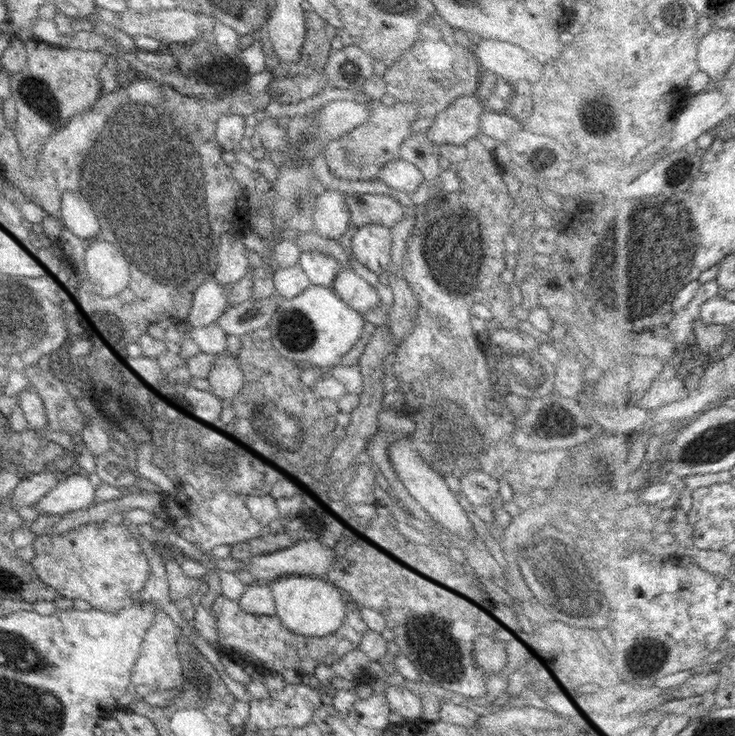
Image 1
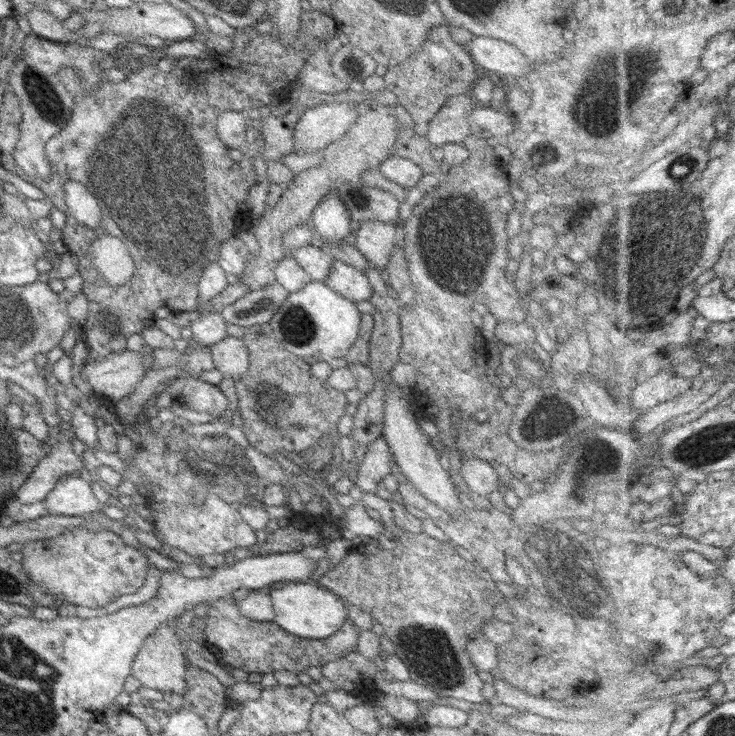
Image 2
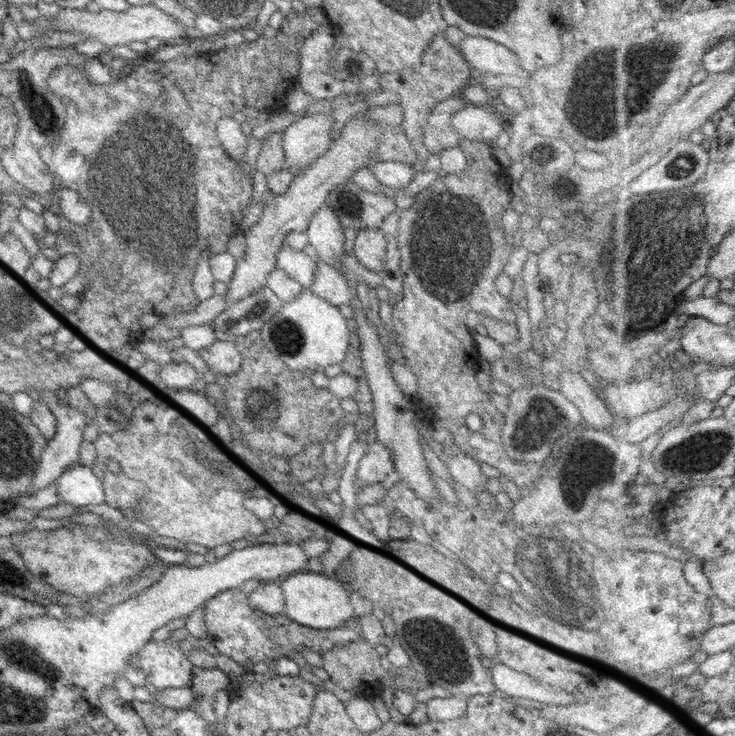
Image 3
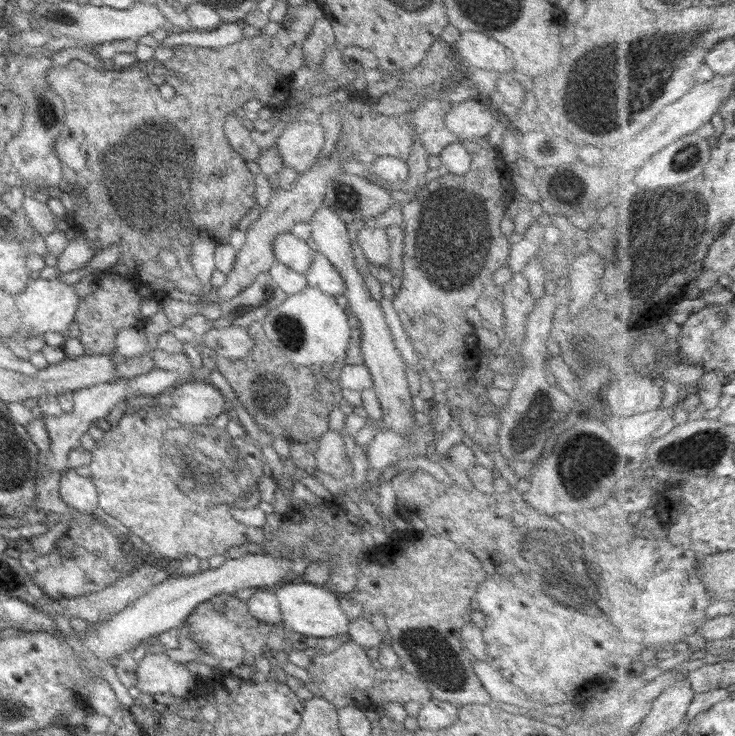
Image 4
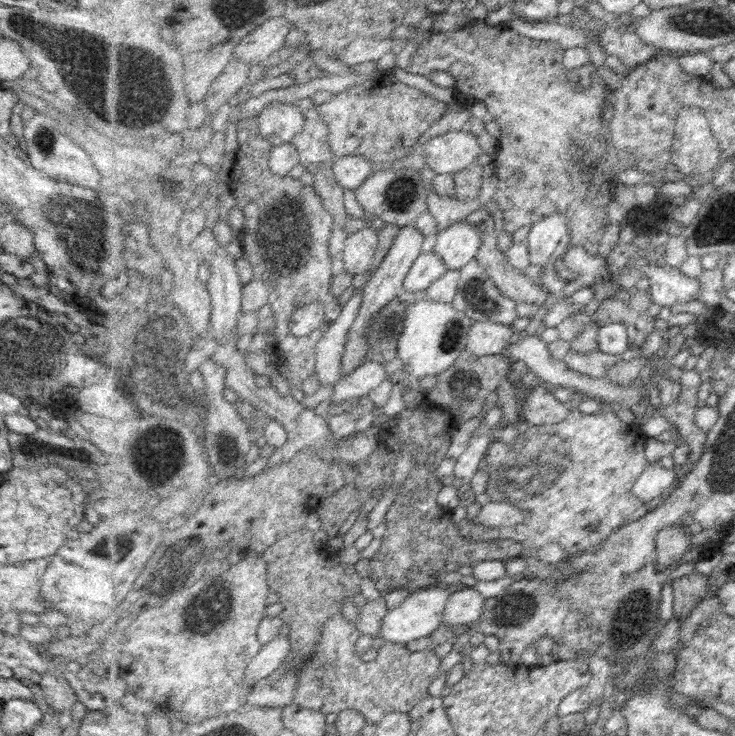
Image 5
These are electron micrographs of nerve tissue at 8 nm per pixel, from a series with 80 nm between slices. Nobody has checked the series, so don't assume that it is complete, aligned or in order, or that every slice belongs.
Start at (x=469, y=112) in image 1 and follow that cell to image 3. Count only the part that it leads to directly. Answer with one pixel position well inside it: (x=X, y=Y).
(x=437, y=133)

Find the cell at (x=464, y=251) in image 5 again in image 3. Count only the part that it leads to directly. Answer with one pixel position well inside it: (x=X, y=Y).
(x=296, y=265)

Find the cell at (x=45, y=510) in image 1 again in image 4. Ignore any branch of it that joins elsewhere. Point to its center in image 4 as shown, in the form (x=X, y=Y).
(x=79, y=494)

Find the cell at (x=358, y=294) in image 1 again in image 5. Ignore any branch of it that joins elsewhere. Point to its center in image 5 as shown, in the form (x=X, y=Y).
(x=429, y=267)

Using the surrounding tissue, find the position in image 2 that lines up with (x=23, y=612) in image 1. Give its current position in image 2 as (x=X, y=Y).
(x=19, y=616)

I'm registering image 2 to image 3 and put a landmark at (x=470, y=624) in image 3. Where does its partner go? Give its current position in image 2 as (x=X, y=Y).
(x=464, y=634)

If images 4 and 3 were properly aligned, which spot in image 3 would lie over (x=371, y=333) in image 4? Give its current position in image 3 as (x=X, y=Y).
(x=366, y=341)

